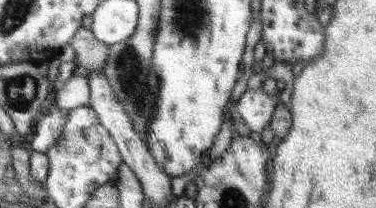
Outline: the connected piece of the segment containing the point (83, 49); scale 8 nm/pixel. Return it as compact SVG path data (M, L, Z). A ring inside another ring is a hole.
M81 28L75 33L72 48L76 50L76 59L81 71L90 71L104 75L103 69L109 57L109 46L98 42L92 32Z

